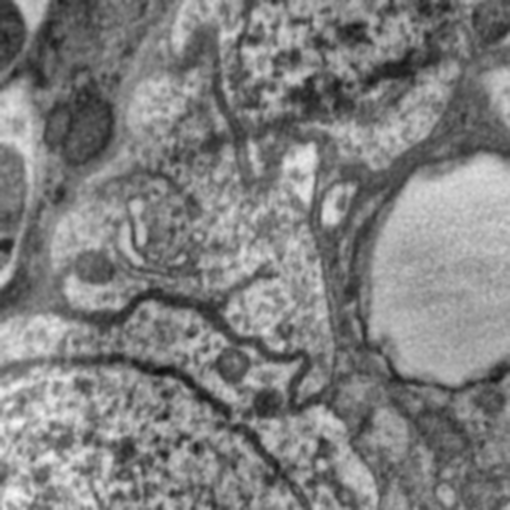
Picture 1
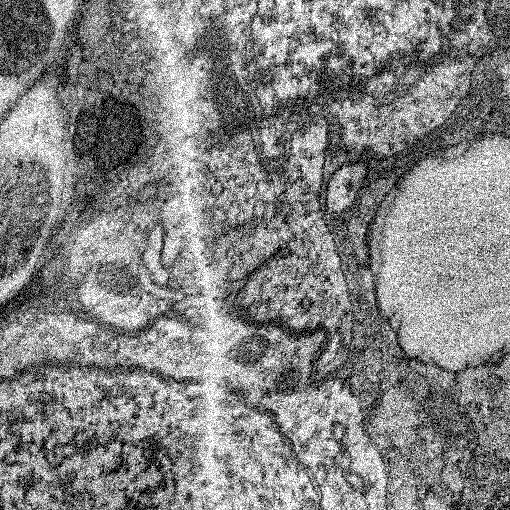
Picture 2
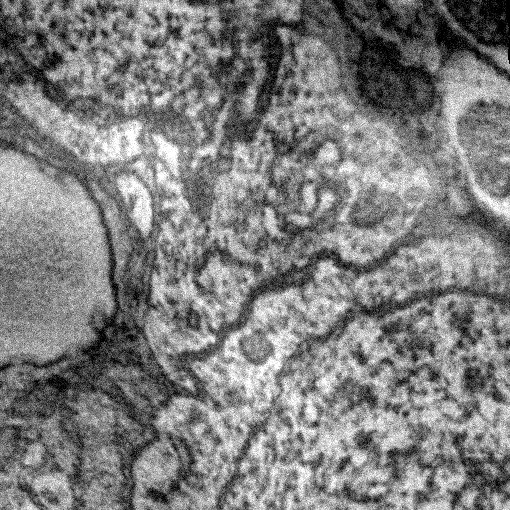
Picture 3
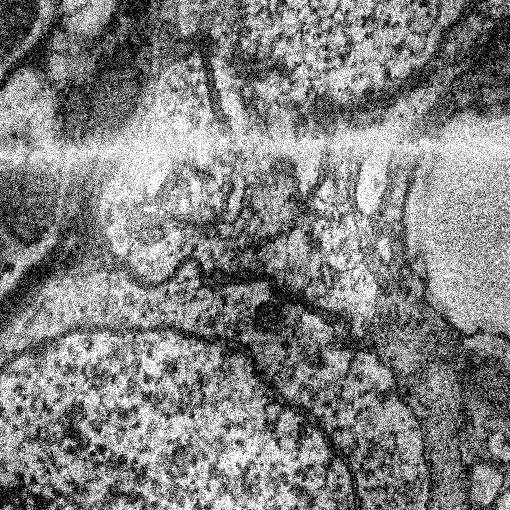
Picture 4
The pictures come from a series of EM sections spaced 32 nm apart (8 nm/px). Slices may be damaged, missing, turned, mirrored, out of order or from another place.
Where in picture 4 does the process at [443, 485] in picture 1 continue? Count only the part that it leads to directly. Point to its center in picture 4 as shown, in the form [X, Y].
[498, 446]

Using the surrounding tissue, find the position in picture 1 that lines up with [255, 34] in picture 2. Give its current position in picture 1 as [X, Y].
[243, 54]

